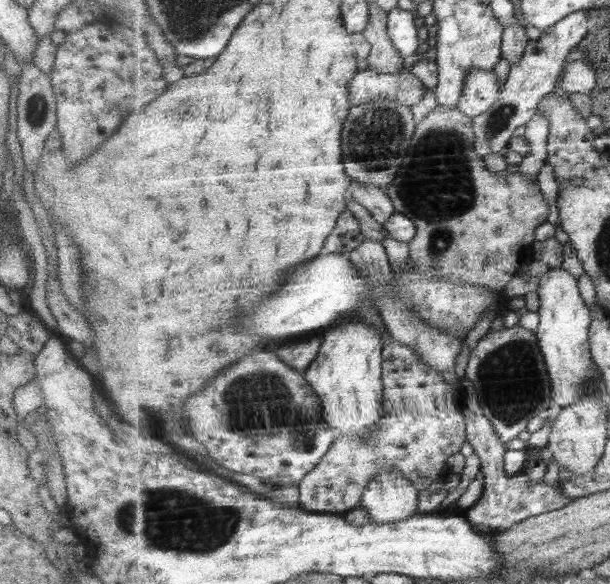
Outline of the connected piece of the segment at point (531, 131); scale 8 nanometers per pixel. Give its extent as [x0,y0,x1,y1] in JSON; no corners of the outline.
[519,111,551,182]

